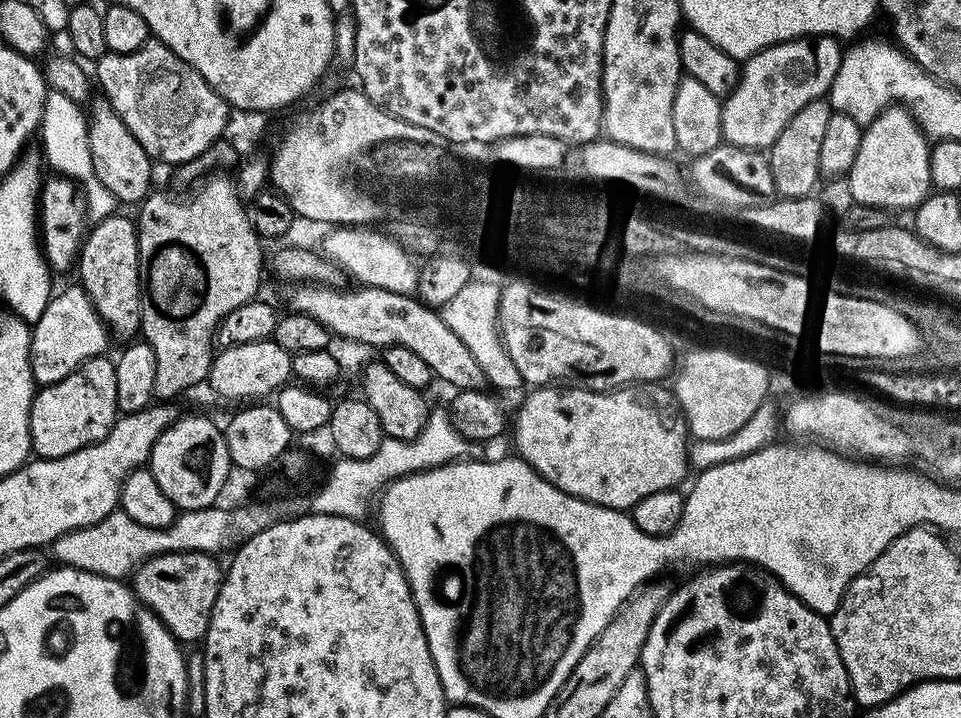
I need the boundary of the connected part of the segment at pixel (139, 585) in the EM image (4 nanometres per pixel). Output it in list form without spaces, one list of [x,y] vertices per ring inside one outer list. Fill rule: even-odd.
[[[206,552],[158,553],[145,560],[130,576],[132,591],[181,645],[199,645],[210,626],[210,614],[222,579],[222,564],[220,568],[216,560],[219,559],[215,555]]]

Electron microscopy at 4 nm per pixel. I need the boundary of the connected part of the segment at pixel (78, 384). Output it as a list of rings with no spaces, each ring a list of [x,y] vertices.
[[[107,355],[90,358],[76,372],[71,372],[62,382],[43,385],[32,400],[32,450],[37,457],[45,460],[62,458],[66,454],[74,454],[74,450],[82,450],[87,444],[98,442],[110,434],[116,425],[118,409],[118,386],[114,379],[116,365]]]

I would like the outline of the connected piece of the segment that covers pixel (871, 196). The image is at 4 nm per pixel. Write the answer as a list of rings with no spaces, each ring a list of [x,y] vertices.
[[[889,106],[872,124],[864,128],[858,158],[846,174],[856,202],[893,210],[915,210],[932,188],[930,140],[903,106]]]

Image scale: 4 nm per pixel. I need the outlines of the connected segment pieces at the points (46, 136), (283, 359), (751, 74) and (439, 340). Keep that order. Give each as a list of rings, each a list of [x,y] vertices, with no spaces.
[[[49,91],[46,106],[42,114],[42,122],[38,133],[38,140],[44,143],[42,156],[53,169],[53,173],[67,177],[82,186],[82,193],[87,208],[87,219],[95,222],[113,215],[117,211],[118,201],[94,174],[94,158],[88,141],[88,118],[85,109],[75,104],[66,94]]]
[[[271,339],[220,348],[213,355],[206,384],[224,400],[260,402],[279,392],[292,379],[292,353],[282,350],[282,346],[278,346],[278,342]]]
[[[802,36],[799,40],[787,40],[749,56],[739,69],[736,85],[722,100],[723,139],[743,148],[771,149],[778,134],[786,130],[786,122],[790,122],[790,118],[794,118],[802,106],[810,106],[810,102],[827,97],[834,74],[838,74],[838,66],[842,66],[843,57],[841,41],[834,36]]]
[[[300,282],[288,292],[288,308],[294,312],[310,314],[322,322],[333,337],[357,340],[372,348],[405,348],[414,350],[430,366],[437,381],[445,380],[452,390],[465,392],[484,388],[486,379],[477,359],[457,334],[450,330],[437,309],[427,305],[415,295],[392,293],[390,290],[353,286],[333,286],[315,282]]]

